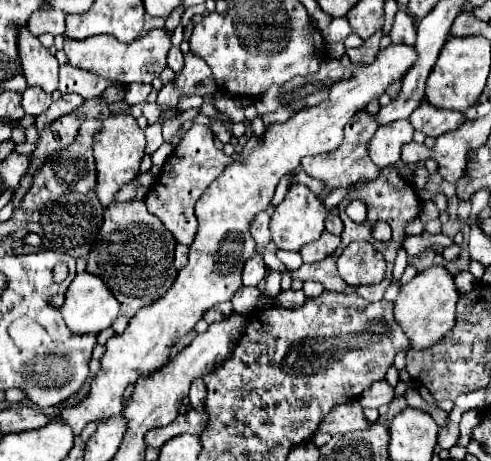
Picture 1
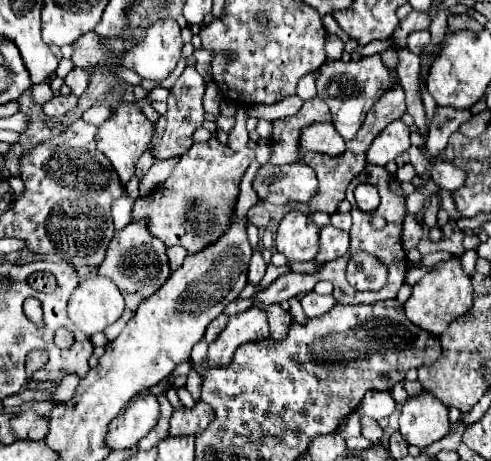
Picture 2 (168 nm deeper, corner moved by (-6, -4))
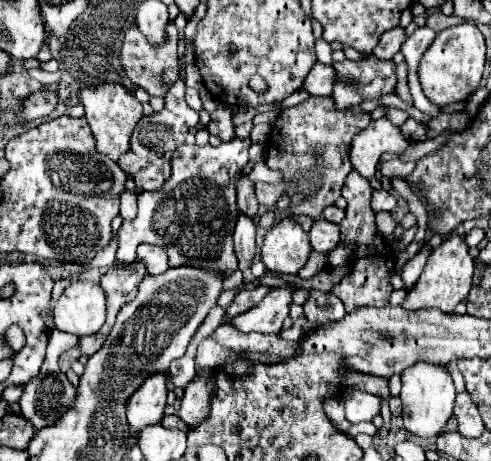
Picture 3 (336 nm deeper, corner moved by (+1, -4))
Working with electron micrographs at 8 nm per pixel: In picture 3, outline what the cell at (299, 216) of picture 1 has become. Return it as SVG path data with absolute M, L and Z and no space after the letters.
M284 217L266 233L262 261L270 271L296 275L308 261L310 251L308 233L292 217Z

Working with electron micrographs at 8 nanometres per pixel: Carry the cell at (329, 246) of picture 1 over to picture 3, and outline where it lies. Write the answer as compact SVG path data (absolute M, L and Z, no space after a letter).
M316 219L310 229L310 245L318 253L330 253L340 241L340 229L336 223L326 219Z

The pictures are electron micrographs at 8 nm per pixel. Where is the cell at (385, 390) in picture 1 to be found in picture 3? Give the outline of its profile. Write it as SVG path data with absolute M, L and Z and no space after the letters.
M348 391L346 393L346 419L350 423L372 421L380 415L380 397L366 391Z

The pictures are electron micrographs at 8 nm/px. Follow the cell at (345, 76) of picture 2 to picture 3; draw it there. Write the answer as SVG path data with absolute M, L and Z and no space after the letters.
M368 55L360 61L344 59L342 63L332 63L332 67L336 71L332 99L340 111L358 107L364 99L378 99L380 95L394 93L394 61Z

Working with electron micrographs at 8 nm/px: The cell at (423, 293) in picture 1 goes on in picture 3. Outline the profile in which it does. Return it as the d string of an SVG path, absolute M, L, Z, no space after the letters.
M450 237L450 239L442 241L442 245L430 253L424 273L414 283L414 287L408 289L408 295L402 303L402 307L408 311L440 309L450 315L450 313L454 313L454 307L468 297L470 287L472 287L472 273L474 273L474 261L468 255L468 245L460 237Z

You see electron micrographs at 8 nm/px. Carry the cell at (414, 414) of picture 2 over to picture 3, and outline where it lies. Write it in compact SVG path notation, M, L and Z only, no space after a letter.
M416 363L402 371L402 421L404 429L416 437L430 439L444 433L448 419L452 417L452 407L456 399L454 383L444 365L430 365L430 363Z

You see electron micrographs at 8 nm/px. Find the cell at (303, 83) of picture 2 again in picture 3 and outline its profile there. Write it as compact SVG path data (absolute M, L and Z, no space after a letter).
M314 63L312 71L304 79L302 91L306 91L310 97L328 97L332 93L332 83L334 83L332 65Z

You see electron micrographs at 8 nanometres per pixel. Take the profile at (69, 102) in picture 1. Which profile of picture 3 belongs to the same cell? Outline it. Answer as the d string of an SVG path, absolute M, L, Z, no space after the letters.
M38 91L34 95L30 95L24 101L24 111L22 117L26 121L30 119L38 119L38 117L48 117L58 105L58 93L54 91Z

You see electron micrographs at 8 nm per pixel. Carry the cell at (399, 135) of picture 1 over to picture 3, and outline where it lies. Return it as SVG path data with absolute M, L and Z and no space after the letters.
M378 119L378 121L372 121L362 133L354 137L350 161L360 175L364 175L366 179L372 179L378 159L384 153L406 151L406 147L408 147L408 141L404 139L402 131L396 125L392 125L388 119Z

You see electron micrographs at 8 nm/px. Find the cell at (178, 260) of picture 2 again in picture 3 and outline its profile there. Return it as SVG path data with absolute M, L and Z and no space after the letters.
M140 245L138 247L138 259L142 259L148 265L150 275L160 275L168 269L168 255L162 247Z

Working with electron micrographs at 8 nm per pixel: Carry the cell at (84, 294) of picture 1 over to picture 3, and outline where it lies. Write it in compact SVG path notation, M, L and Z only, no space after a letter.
M98 283L68 285L54 307L54 325L60 331L84 337L94 335L106 321L106 295Z

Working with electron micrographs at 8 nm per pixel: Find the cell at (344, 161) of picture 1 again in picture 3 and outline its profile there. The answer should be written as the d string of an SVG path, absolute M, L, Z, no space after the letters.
M310 97L308 101L296 105L296 107L288 107L284 111L280 111L278 119L272 125L272 133L270 133L270 145L268 145L268 155L266 155L266 163L268 167L280 169L284 173L284 181L276 187L276 185L266 185L266 183L258 183L256 185L256 197L260 205L274 205L278 201L278 197L282 193L290 195L290 211L292 215L310 215L310 217L320 217L322 211L330 205L334 205L334 201L340 197L340 189L344 185L346 175L352 171L352 163L348 159L350 155L350 147L352 147L352 139L354 135L358 135L362 131L362 127L368 127L370 123L370 115L362 113L360 107L350 109L350 111L336 111L334 103L330 97Z

